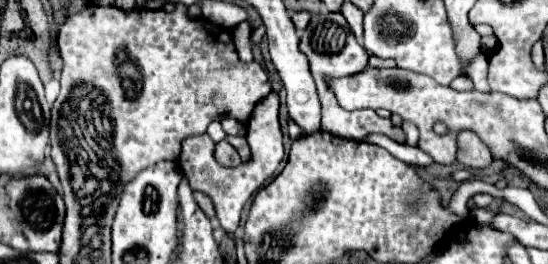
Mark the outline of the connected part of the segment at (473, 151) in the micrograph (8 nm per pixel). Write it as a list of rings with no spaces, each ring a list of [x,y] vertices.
[[[460,132],[458,136],[458,162],[466,168],[486,168],[492,164],[490,150],[474,132]]]

